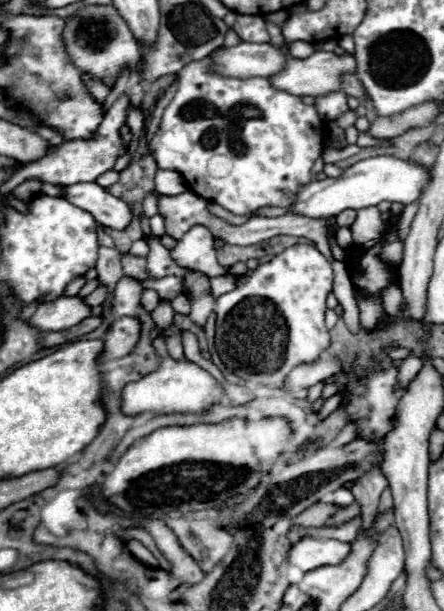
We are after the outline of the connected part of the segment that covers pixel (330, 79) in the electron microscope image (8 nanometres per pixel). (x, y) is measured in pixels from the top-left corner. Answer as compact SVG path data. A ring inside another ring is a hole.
M266 24L268 26L268 34L270 34L270 42L272 46L276 46L284 56L286 56L286 64L284 68L278 72L278 74L272 74L268 76L270 84L278 90L284 90L288 94L296 94L296 96L304 96L304 94L310 94L310 96L322 96L322 94L328 94L328 92L334 92L334 90L340 90L340 76L344 72L354 72L356 70L356 62L354 62L354 56L350 54L342 54L342 56L336 56L334 52L324 52L324 50L316 50L312 56L308 58L294 58L290 54L290 46L286 44L286 40L282 38L282 30L274 24Z

